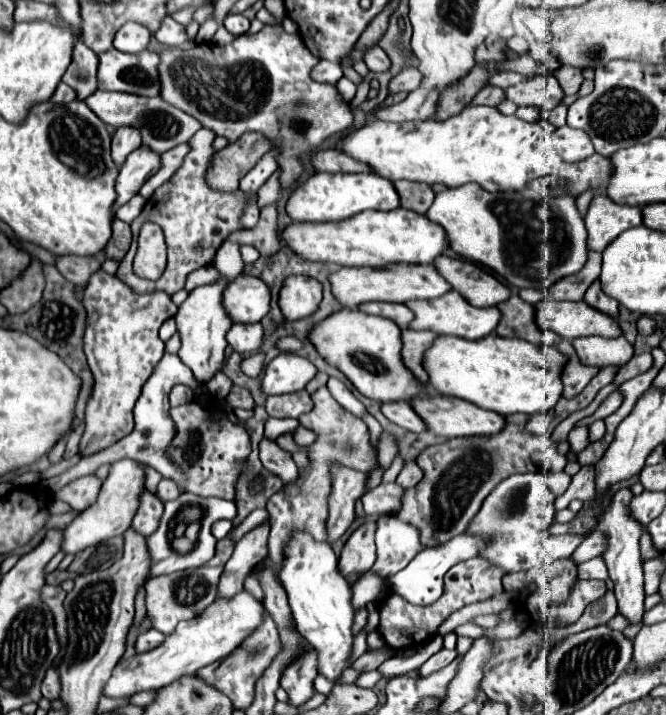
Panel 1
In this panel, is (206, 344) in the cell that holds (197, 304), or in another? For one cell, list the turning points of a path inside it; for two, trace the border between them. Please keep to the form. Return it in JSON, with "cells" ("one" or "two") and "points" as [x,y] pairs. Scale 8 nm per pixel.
{"cells":"one","points":[[197,324]]}

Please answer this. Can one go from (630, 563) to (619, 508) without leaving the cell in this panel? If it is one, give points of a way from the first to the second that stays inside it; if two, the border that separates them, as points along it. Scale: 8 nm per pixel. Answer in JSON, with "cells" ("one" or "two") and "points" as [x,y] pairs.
{"cells":"one","points":[[625,536]]}

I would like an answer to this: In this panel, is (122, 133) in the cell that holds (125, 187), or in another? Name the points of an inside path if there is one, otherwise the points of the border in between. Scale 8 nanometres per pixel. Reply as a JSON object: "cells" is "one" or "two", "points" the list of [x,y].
{"cells":"two","points":[[120,167],[125,163],[125,160],[127,160],[129,154],[132,154],[135,150],[137,150],[137,148],[140,148],[142,145]]}

